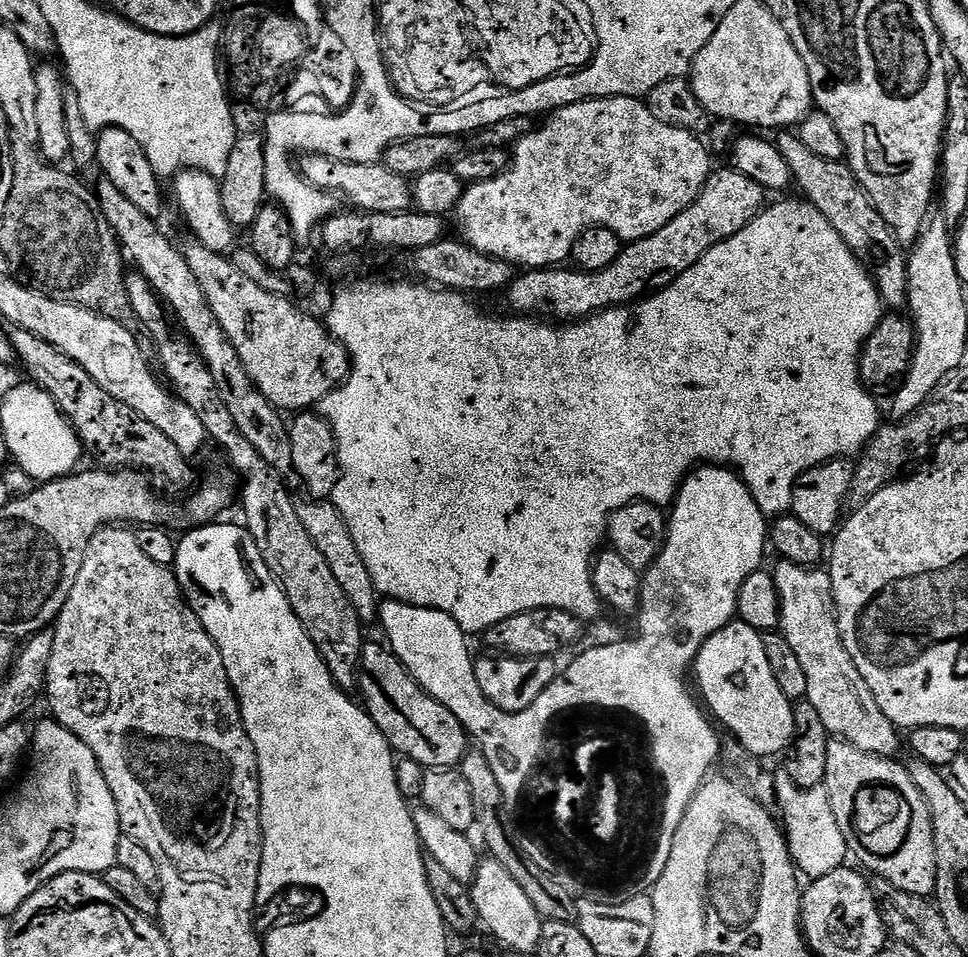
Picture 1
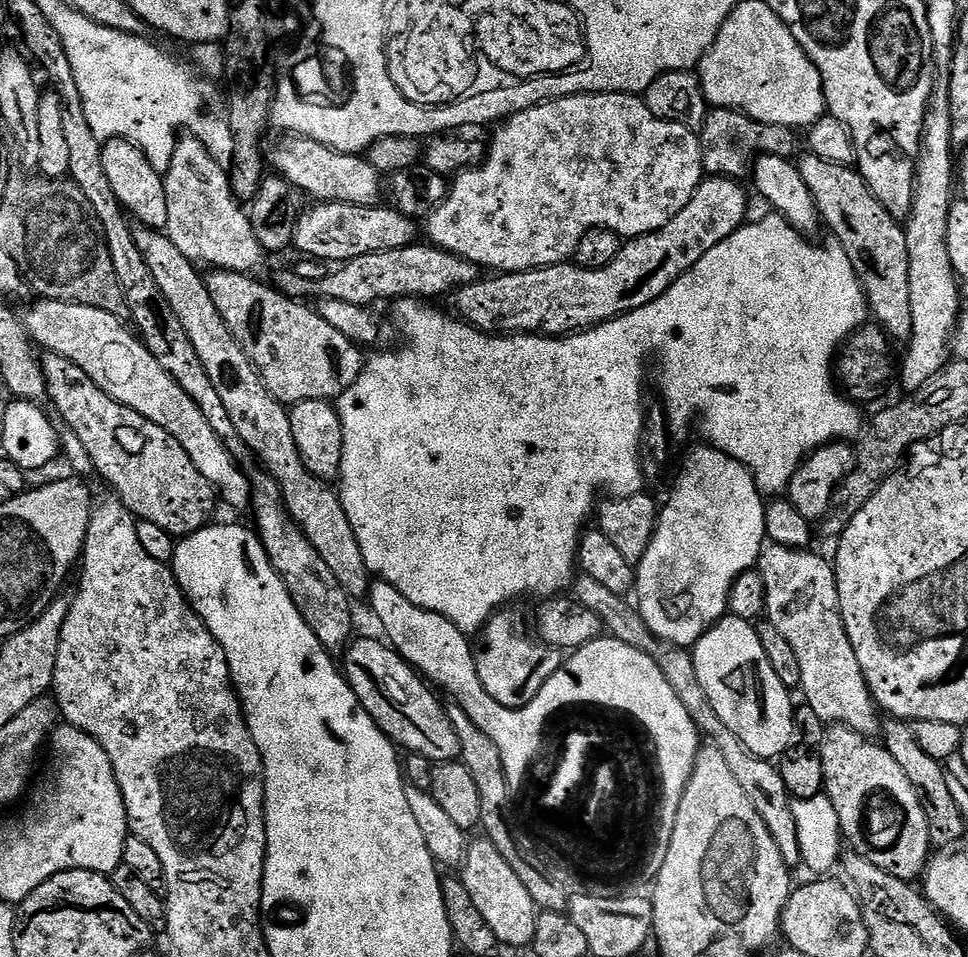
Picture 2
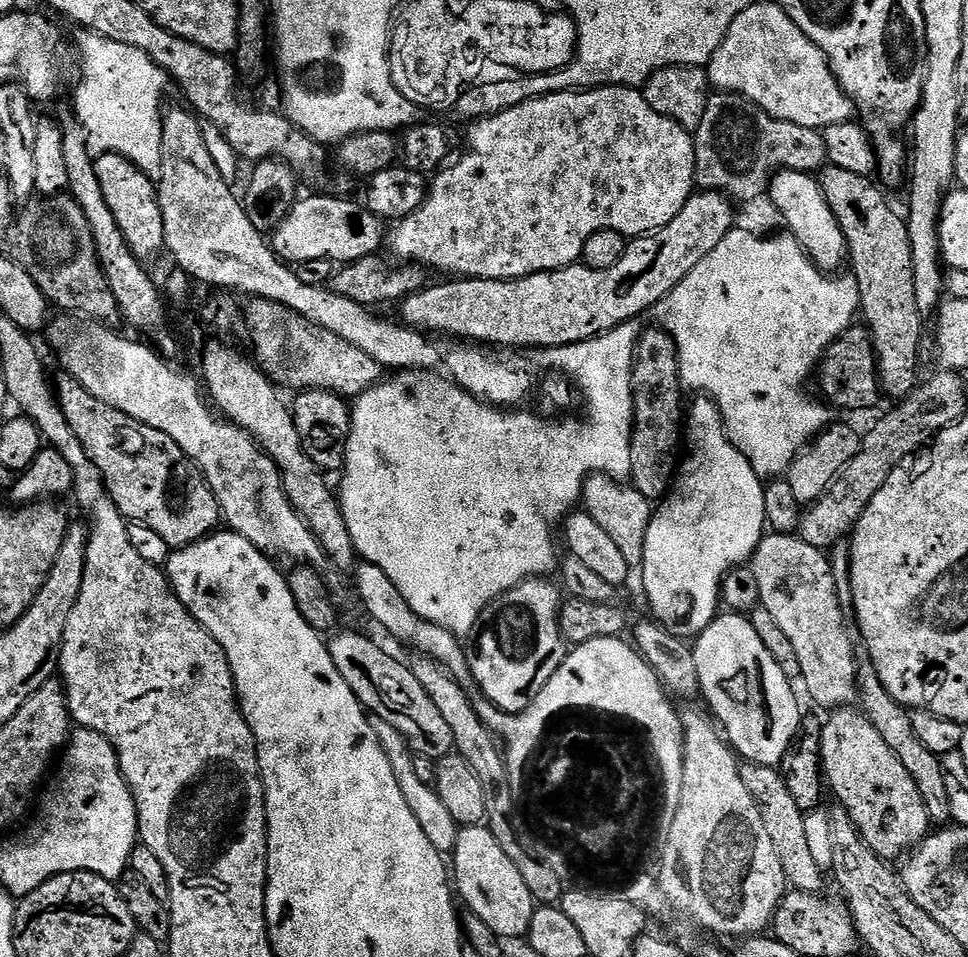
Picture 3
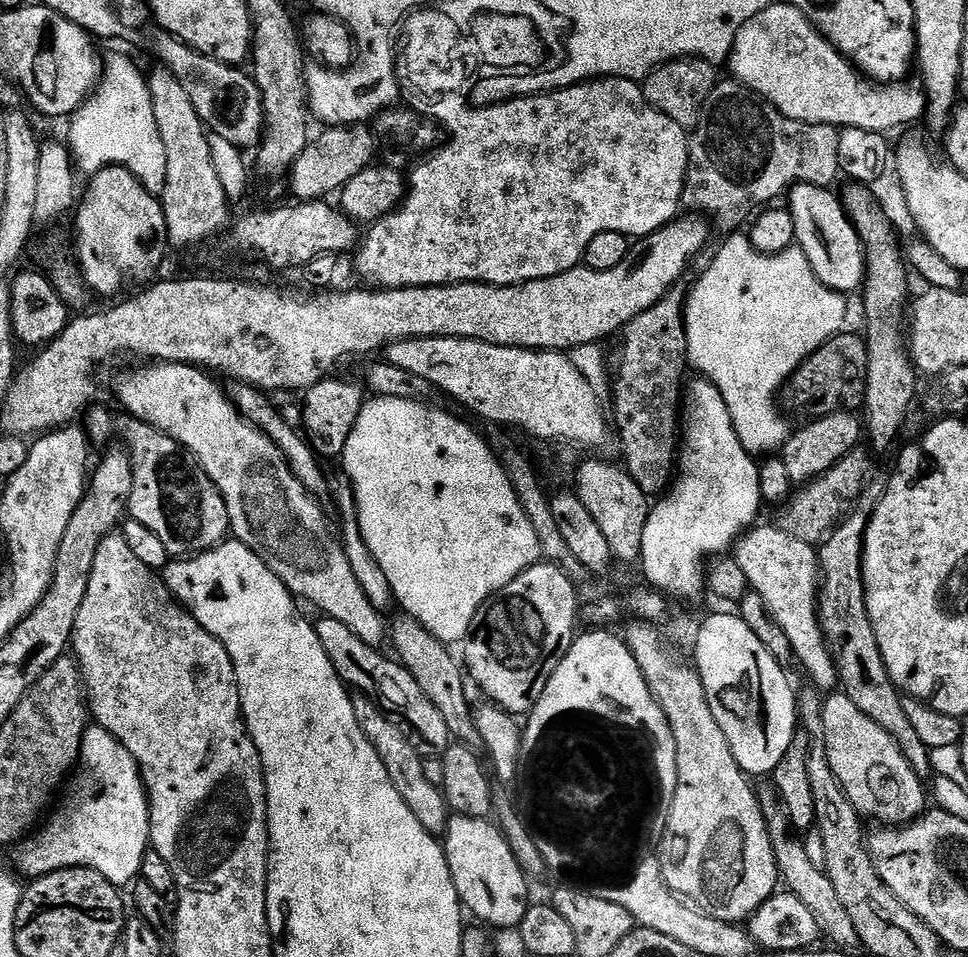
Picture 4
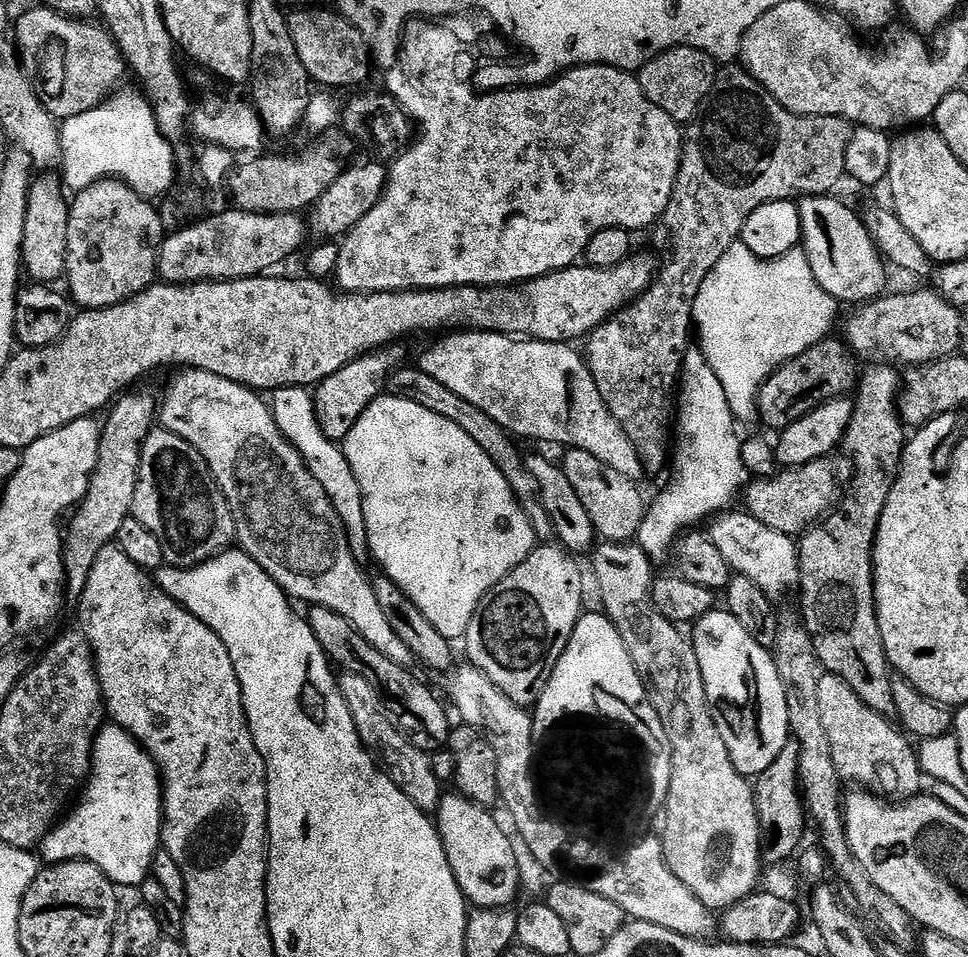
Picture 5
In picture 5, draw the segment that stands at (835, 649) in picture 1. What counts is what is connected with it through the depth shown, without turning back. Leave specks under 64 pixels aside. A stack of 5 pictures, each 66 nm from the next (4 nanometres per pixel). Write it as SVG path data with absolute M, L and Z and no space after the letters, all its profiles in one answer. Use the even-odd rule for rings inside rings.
M725 511L711 521L713 524L710 539L714 542L714 546L718 546L722 558L726 558L735 575L750 578L750 582L754 582L754 586L758 586L767 596L779 598L786 595L791 588L793 591L800 583L800 550L797 541L778 530L770 530L770 526L762 526L762 522L758 522L758 518L749 516L747 511L736 511Z

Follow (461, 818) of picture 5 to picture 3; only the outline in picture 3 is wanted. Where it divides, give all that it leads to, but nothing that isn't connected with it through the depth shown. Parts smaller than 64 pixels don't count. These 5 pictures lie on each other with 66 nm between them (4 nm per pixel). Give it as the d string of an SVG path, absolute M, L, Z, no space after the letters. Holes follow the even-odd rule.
M464 826L456 849L450 853L450 872L459 899L496 936L527 937L530 918L536 913L534 893L526 890L529 877L498 846L498 838L487 826Z

